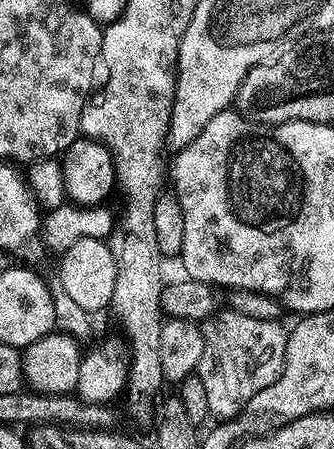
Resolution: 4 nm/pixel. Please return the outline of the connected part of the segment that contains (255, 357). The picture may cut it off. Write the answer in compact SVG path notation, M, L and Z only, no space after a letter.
M227 309L219 310L201 324L204 347L196 373L200 381L204 381L204 389L208 389L208 409L211 416L233 417L245 408L249 399L256 397L256 393L260 393L260 389L273 388L274 382L282 373L282 366L286 360L288 331L280 324L281 322L278 321L241 316L240 313Z

